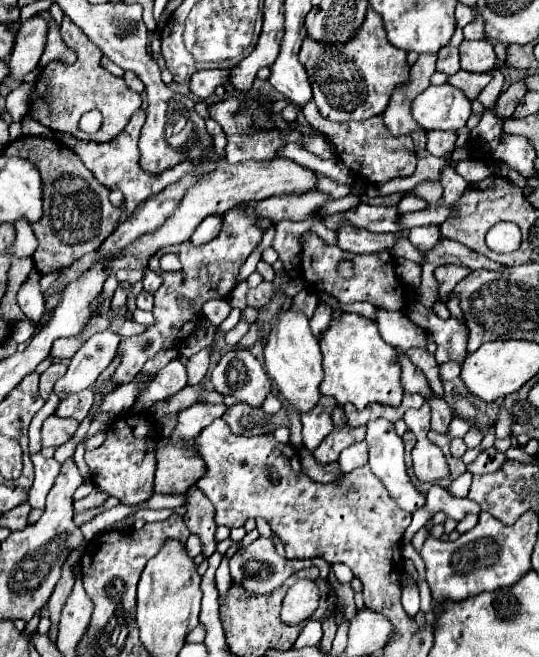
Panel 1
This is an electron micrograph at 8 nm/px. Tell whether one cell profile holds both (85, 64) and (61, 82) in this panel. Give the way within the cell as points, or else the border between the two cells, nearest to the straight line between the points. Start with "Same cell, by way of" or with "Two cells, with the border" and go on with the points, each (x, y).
Same cell, by way of (77, 75)

